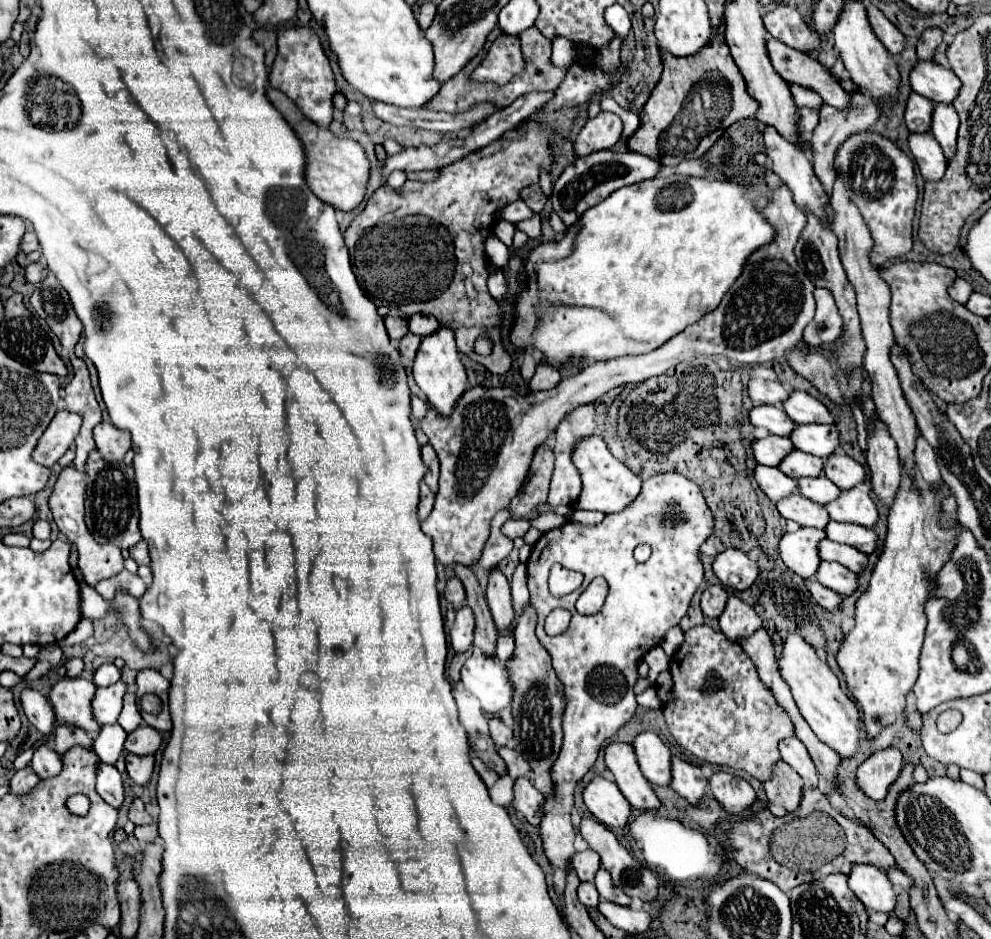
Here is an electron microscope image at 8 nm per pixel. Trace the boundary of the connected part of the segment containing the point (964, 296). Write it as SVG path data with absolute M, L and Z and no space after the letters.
M955 279L955 283L949 287L949 295L951 295L955 301L963 303L963 305L969 301L971 293L973 293L973 285L971 285L969 281L965 281L965 279Z

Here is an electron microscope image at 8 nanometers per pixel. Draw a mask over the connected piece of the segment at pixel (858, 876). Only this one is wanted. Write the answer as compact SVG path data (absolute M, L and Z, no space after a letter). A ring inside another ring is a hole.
M853 865L849 887L871 911L891 913L895 909L897 895L893 891L893 885L887 873L873 865Z

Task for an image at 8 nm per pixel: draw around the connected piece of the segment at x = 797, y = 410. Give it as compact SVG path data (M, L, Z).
M795 391L783 403L783 409L795 423L827 423L827 425L835 423L835 417L819 399L801 391Z

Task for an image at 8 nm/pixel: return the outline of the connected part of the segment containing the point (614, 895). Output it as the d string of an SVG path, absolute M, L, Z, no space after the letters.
M603 867L599 869L599 873L595 877L595 887L597 887L601 899L611 901L611 903L617 903L617 905L623 905L623 907L629 907L631 905L631 899L617 885L613 885L613 881L609 877L609 871L603 869Z

